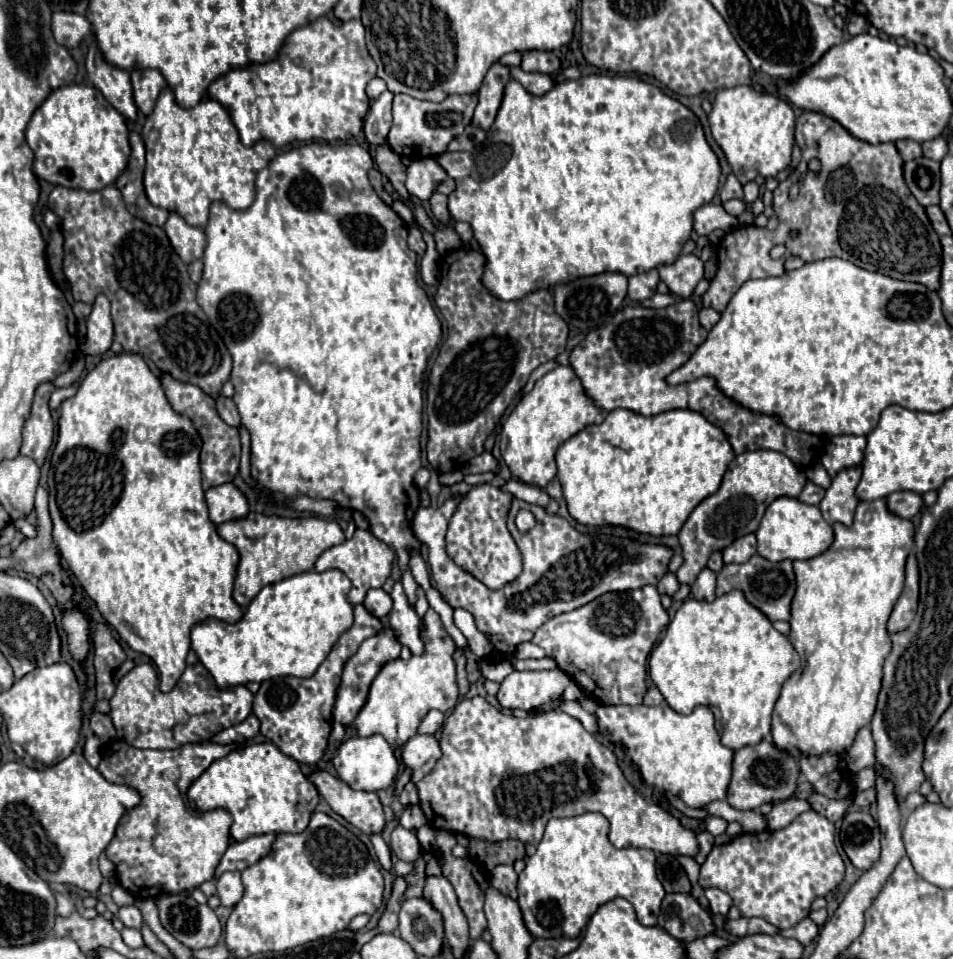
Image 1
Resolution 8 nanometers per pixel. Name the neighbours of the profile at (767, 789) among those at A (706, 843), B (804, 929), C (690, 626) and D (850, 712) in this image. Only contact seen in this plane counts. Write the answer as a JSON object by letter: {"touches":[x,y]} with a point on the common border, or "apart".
{"A":"apart","B":"apart","C":{"touches":[752,744]},"D":{"touches":[778,746]}}

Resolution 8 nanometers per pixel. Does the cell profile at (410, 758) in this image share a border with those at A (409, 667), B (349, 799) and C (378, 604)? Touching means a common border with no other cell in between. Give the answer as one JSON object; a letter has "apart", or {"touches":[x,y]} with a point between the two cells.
{"A":{"touches":[410,738]},"B":"apart","C":"apart"}

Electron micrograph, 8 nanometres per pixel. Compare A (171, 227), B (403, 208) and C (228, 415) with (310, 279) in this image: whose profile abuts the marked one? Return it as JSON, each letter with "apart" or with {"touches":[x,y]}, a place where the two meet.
{"A":{"touches":[205,242]},"B":{"touches":[399,216]},"C":{"touches":[237,410]}}

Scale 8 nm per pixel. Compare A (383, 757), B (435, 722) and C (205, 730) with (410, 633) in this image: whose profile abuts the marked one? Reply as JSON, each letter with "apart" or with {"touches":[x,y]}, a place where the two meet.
{"A":"apart","B":"apart","C":"apart"}

